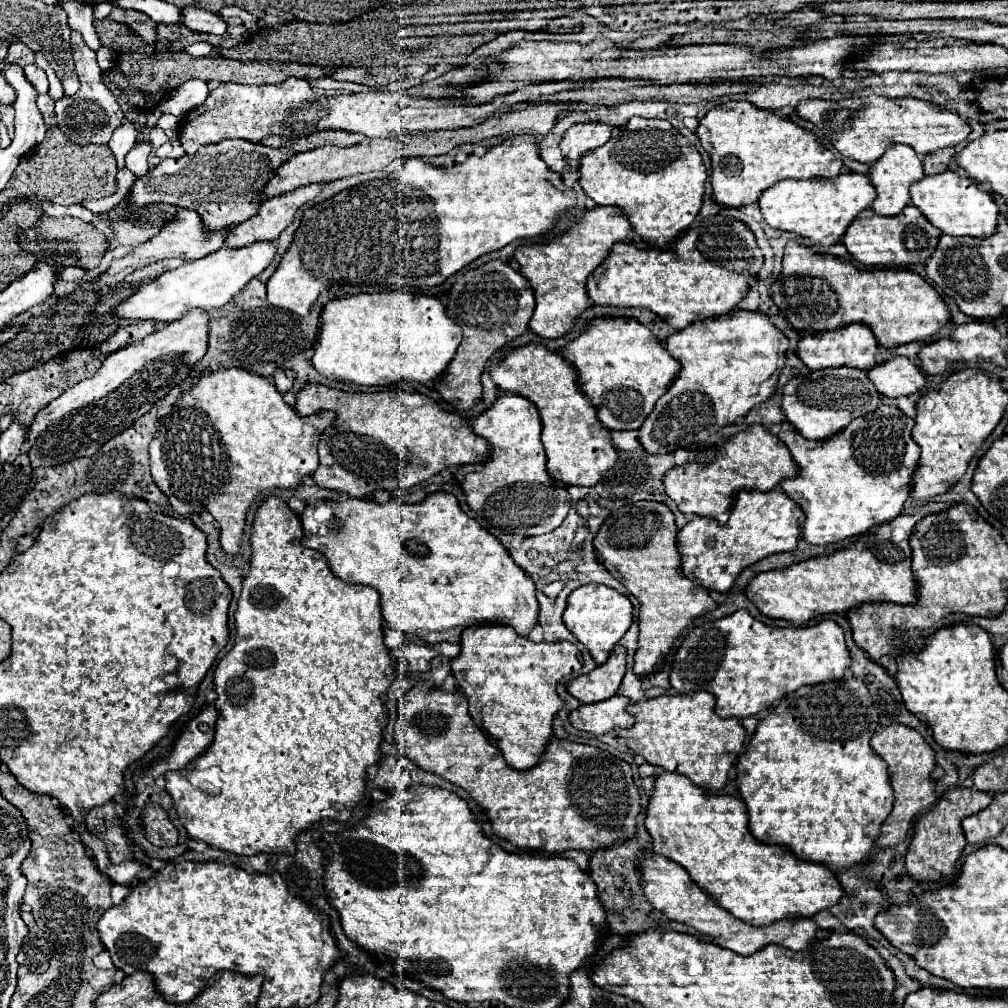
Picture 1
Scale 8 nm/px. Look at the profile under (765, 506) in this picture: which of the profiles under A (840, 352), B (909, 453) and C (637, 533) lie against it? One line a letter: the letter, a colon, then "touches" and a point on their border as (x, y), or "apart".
A: apart
B: touches (798, 506)
C: touches (683, 568)

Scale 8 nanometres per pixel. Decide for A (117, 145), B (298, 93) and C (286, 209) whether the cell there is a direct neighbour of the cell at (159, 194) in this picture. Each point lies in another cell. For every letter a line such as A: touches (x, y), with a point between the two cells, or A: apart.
A: apart
B: touches (223, 140)
C: touches (248, 218)

